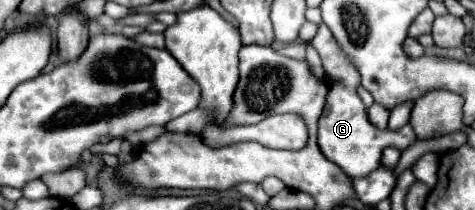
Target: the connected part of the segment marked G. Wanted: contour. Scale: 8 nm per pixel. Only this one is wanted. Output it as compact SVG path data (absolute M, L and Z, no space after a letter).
M324 23L320 25L318 35L312 39L312 45L318 51L328 77L334 81L334 85L328 91L322 117L318 121L318 145L324 157L336 163L348 177L364 177L372 169L380 167L380 155L384 147L394 146L402 151L416 141L416 135L410 123L398 131L390 131L390 129L380 131L368 121L366 107L356 93L356 87L360 85L360 73L352 65L348 55L340 49L340 45L336 43L336 39L332 37L330 29Z

